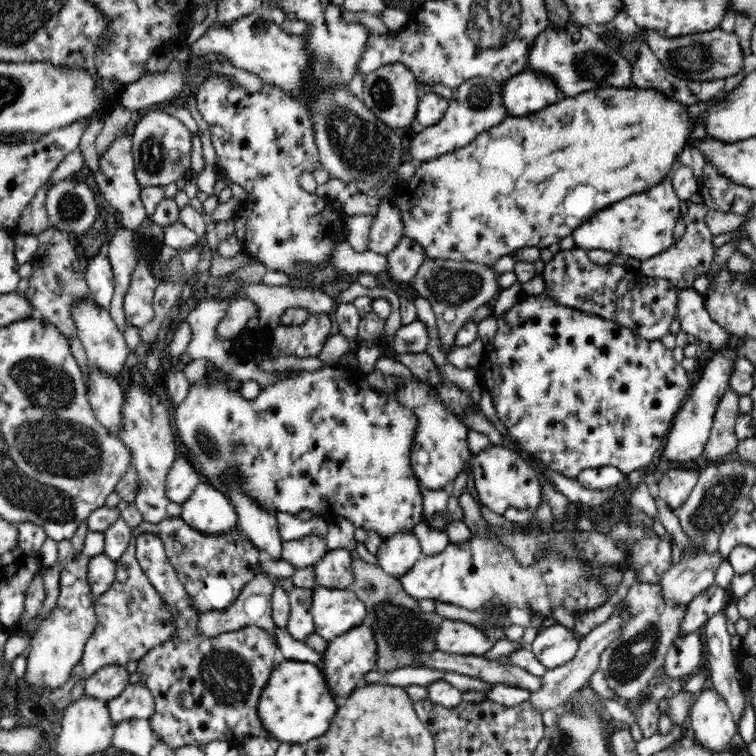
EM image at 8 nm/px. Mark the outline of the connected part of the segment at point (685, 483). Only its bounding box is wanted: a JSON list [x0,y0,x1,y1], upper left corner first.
[657,469,698,511]

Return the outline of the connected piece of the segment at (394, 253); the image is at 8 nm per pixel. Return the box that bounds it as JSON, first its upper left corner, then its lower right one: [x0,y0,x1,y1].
[385,237,426,282]

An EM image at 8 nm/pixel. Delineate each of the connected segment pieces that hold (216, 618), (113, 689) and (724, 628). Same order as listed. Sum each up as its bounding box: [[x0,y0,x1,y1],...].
[[197,568,278,647],[84,665,130,702],[702,608,744,720]]

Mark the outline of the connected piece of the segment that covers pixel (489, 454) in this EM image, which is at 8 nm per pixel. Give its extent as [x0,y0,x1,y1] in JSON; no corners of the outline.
[470,444,543,527]

